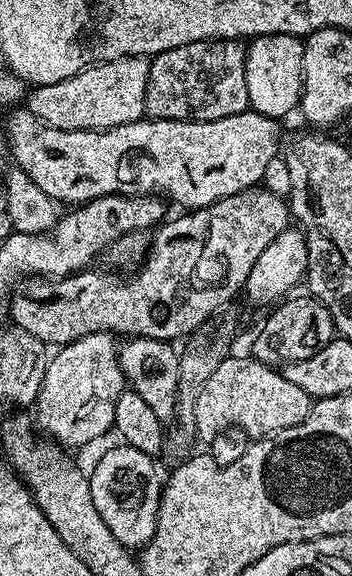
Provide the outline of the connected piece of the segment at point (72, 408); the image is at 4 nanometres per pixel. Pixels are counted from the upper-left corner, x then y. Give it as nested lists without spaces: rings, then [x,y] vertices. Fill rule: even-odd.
[[[93,333],[84,335],[72,343],[61,346],[58,353],[49,358],[44,371],[44,383],[40,383],[36,410],[38,409],[38,425],[47,438],[53,439],[63,447],[70,445],[86,445],[97,437],[111,432],[116,411],[116,398],[127,388],[126,377],[118,362],[118,346],[113,333]]]

